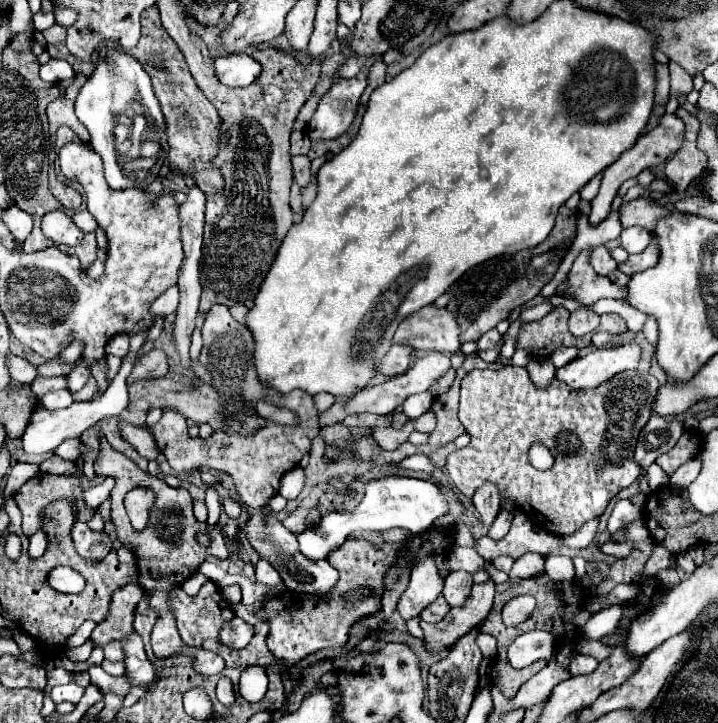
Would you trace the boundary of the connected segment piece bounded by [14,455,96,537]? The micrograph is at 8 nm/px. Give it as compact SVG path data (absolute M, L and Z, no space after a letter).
M80 455L76 459L76 467L78 467L78 473L76 475L50 475L50 473L38 473L36 477L28 479L20 489L18 493L14 495L20 511L22 511L22 531L24 535L32 535L36 533L42 525L44 525L44 507L58 501L58 499L66 499L72 507L72 513L76 519L82 519L82 523L88 523L92 519L92 515L96 513L96 509L88 507L84 503L84 491L82 491L82 467L84 467L84 455Z

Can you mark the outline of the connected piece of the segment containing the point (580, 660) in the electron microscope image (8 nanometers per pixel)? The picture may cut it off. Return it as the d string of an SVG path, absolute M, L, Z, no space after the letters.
M576 655L574 661L570 663L568 671L572 677L576 675L584 675L584 673L592 673L598 667L598 661L594 657L584 657L584 655Z

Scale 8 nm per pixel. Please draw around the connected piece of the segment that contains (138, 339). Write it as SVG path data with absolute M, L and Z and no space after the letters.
M140 331L140 333L130 335L130 351L128 351L128 355L124 357L124 363L122 363L122 367L120 367L120 373L112 379L110 387L104 391L104 395L102 395L100 399L96 399L96 401L72 403L70 407L58 409L58 411L36 409L34 415L32 415L32 419L30 419L30 425L26 427L26 431L24 431L24 435L22 435L22 449L24 449L24 453L30 453L30 455L46 455L46 453L54 451L62 441L80 437L88 427L92 427L92 425L98 423L100 419L120 415L122 409L128 407L126 377L130 375L130 367L134 367L134 363L136 363L136 359L138 359L138 351L140 351L142 345L146 343L146 339L148 339L148 331Z

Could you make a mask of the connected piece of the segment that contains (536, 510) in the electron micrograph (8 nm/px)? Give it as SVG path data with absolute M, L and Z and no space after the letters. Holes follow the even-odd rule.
M506 365L500 371L470 371L462 379L458 417L470 433L472 441L468 447L454 451L448 457L446 469L450 481L466 497L472 497L480 483L492 481L496 483L500 493L508 493L508 497L514 499L516 507L524 511L530 521L542 531L550 531L558 537L572 535L588 519L600 517L610 499L616 497L624 487L630 487L640 475L640 467L636 467L632 459L632 449L636 441L624 437L618 439L618 427L644 427L650 419L650 403L654 403L658 387L660 385L656 377L652 377L650 373L642 375L638 371L624 371L622 375L614 375L614 379L608 379L606 383L594 387L594 391L570 391L568 387L562 387L558 379L552 379L552 383L542 389L532 383L526 367L514 365ZM534 441L540 441L550 447L552 455L556 457L552 469L539 471L528 463L526 453L530 443Z

